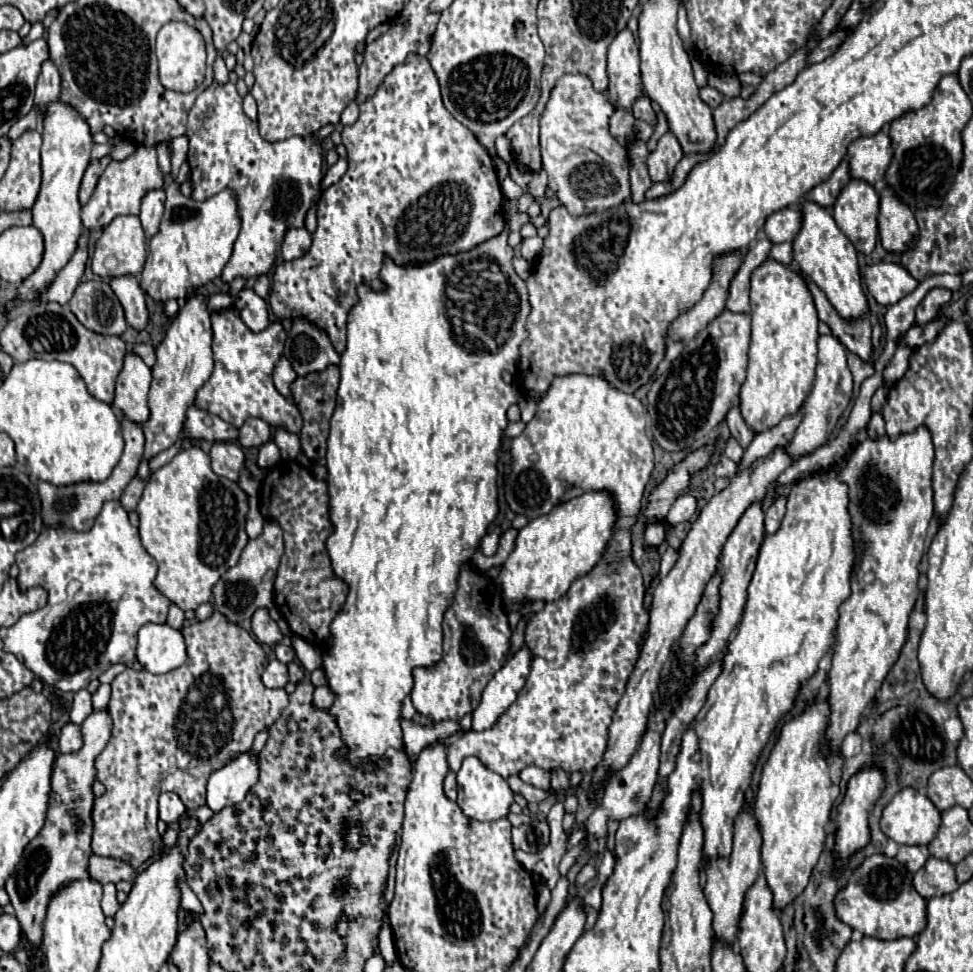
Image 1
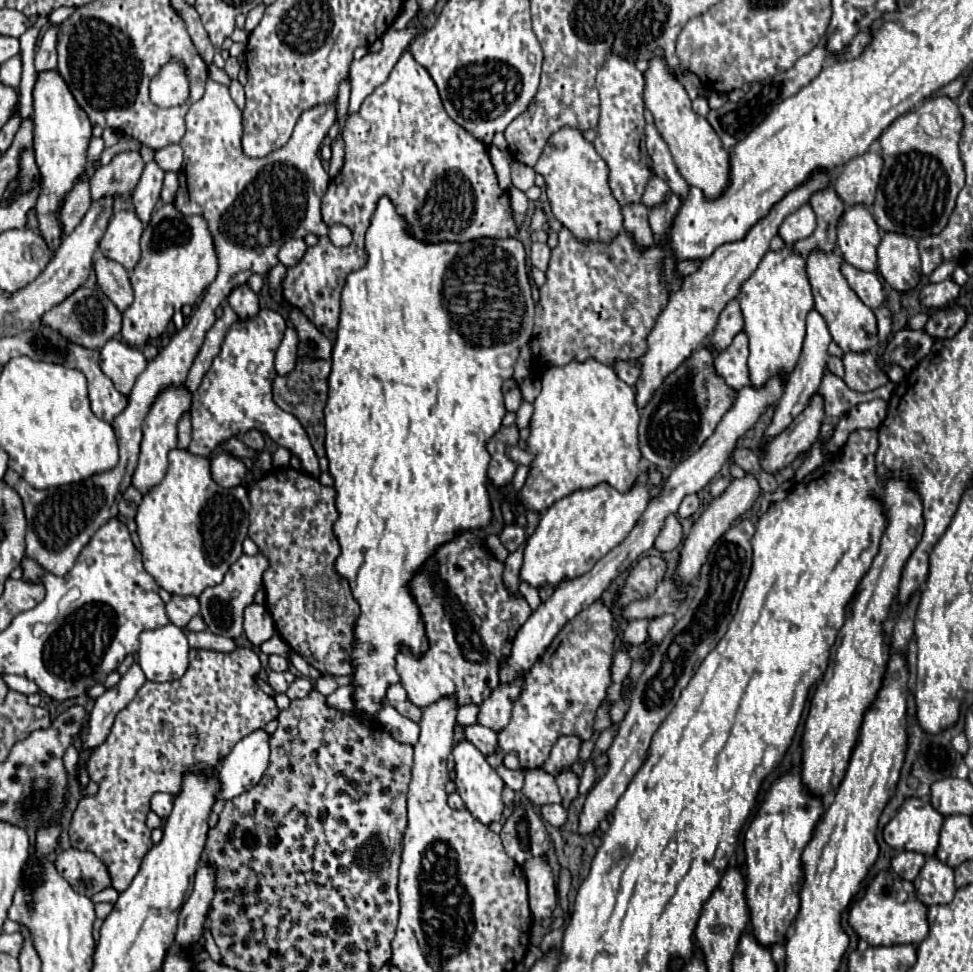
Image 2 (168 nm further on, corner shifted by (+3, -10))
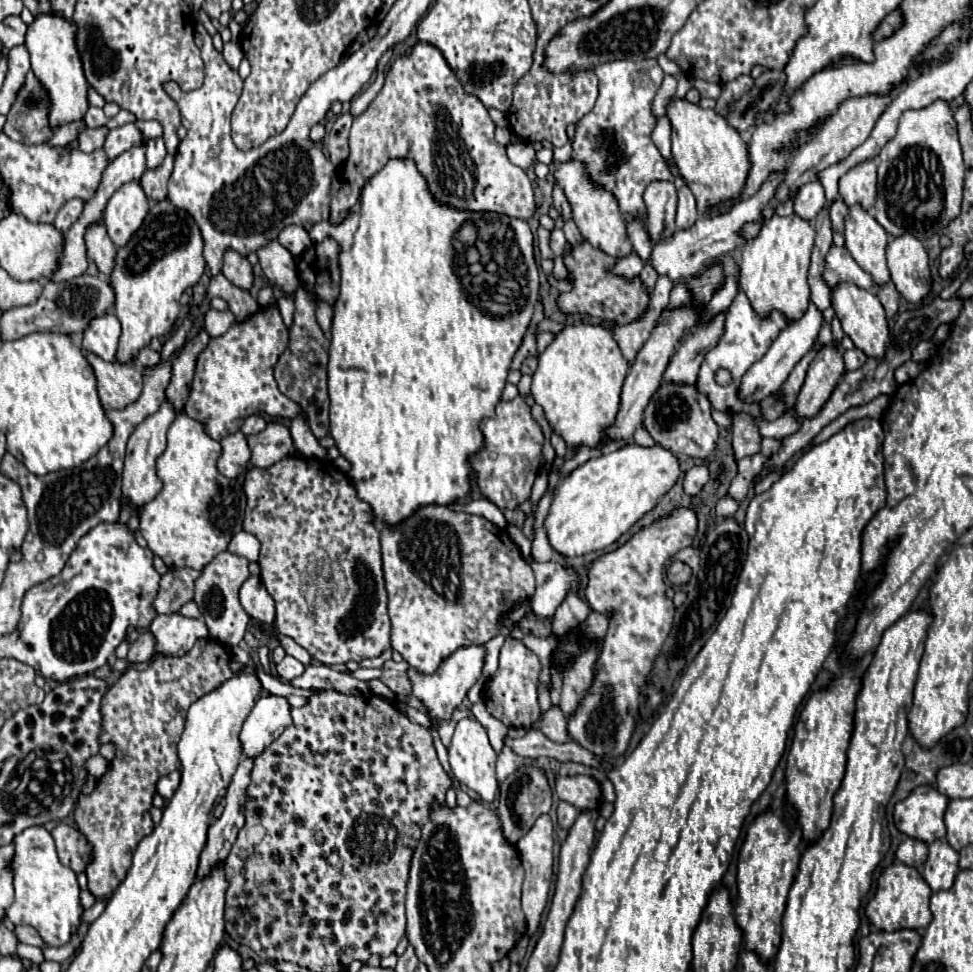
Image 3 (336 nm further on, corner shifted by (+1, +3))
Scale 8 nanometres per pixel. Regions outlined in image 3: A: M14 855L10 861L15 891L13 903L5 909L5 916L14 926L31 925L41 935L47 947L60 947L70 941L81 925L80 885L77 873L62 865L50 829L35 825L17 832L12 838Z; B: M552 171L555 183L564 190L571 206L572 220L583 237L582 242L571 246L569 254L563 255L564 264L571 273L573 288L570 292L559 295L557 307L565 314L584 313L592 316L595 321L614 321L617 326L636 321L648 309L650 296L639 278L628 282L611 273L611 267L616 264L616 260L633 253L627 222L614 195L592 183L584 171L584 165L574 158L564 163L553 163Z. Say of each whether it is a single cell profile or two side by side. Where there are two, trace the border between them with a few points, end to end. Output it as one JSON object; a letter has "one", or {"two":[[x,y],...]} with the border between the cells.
{"A":"one","B":{"two":[[583,240],[587,240],[595,248],[599,248],[617,259]]}}

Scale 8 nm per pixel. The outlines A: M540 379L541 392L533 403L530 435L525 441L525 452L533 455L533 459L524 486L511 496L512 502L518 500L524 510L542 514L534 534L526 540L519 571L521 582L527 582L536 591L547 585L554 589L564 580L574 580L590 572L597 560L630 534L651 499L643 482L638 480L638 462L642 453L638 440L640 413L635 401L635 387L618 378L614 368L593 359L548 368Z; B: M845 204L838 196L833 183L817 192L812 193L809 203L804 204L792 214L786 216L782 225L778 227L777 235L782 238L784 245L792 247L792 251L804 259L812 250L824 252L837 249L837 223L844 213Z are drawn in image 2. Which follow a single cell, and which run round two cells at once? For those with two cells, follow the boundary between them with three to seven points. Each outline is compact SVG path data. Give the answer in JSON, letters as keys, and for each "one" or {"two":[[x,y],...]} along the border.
{"A":{"two":[[638,480],[624,492],[607,483],[577,489],[559,498],[542,514]]},"B":{"two":[[809,203],[816,221],[813,232],[807,237],[798,239],[790,246]]}}

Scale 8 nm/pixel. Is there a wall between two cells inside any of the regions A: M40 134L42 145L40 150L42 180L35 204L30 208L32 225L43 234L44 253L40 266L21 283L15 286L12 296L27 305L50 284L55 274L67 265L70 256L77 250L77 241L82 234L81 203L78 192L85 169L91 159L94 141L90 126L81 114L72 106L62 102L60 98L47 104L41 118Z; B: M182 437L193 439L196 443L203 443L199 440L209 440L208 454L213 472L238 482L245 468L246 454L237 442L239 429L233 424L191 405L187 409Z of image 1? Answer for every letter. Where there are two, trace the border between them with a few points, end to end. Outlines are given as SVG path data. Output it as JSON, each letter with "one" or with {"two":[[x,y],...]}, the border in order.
{"A":"one","B":{"two":[[236,442],[214,441],[209,444]]}}

